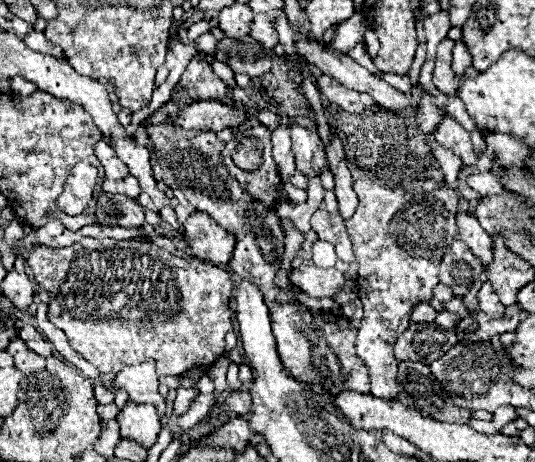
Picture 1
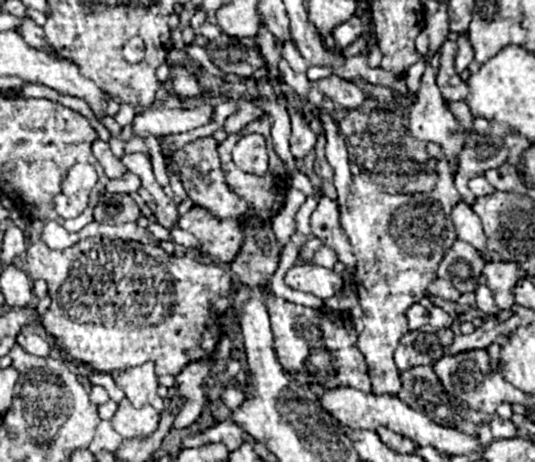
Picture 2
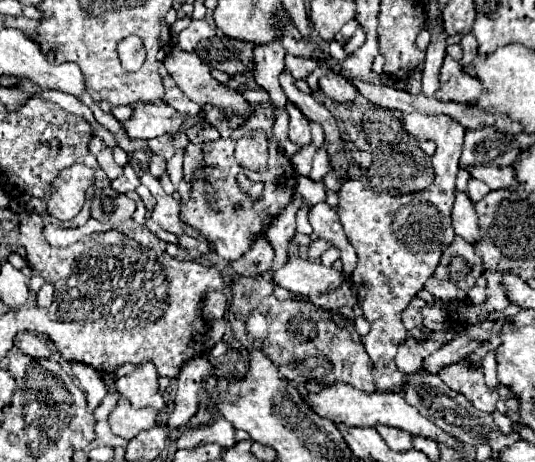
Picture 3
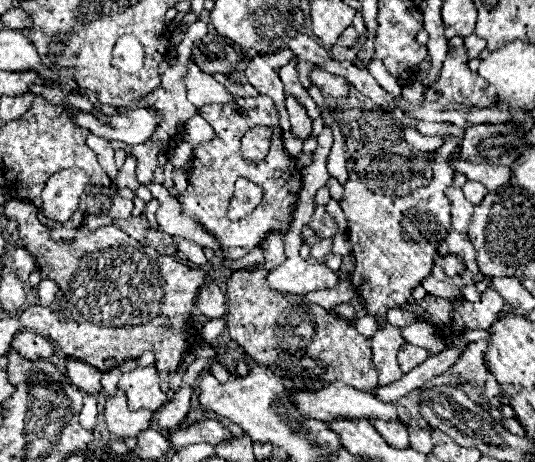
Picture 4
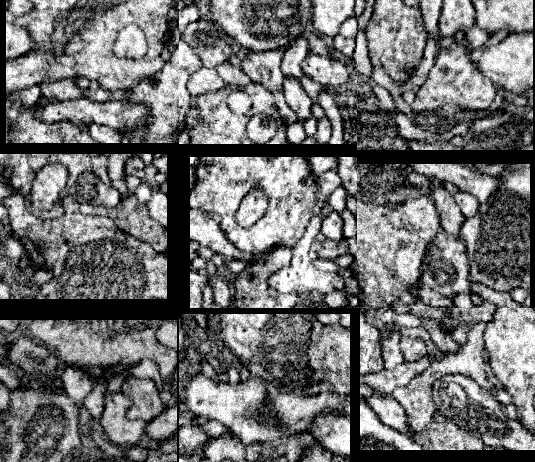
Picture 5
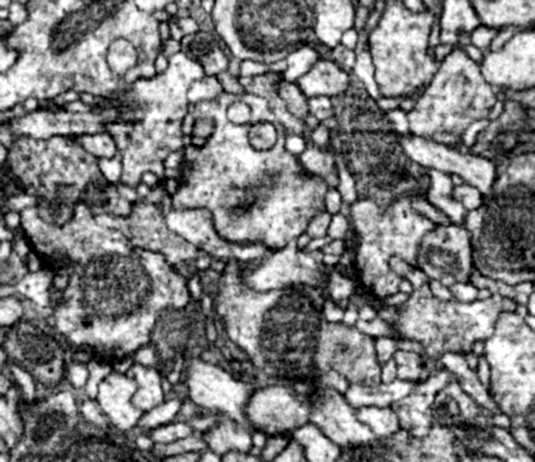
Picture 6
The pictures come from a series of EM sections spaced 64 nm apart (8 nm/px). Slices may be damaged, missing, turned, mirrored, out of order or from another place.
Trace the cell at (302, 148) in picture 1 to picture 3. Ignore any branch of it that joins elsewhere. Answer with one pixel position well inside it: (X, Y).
(299, 127)

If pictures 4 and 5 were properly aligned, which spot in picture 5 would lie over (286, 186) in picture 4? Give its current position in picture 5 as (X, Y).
(297, 189)

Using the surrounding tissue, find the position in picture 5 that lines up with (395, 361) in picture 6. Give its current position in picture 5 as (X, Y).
(398, 348)

